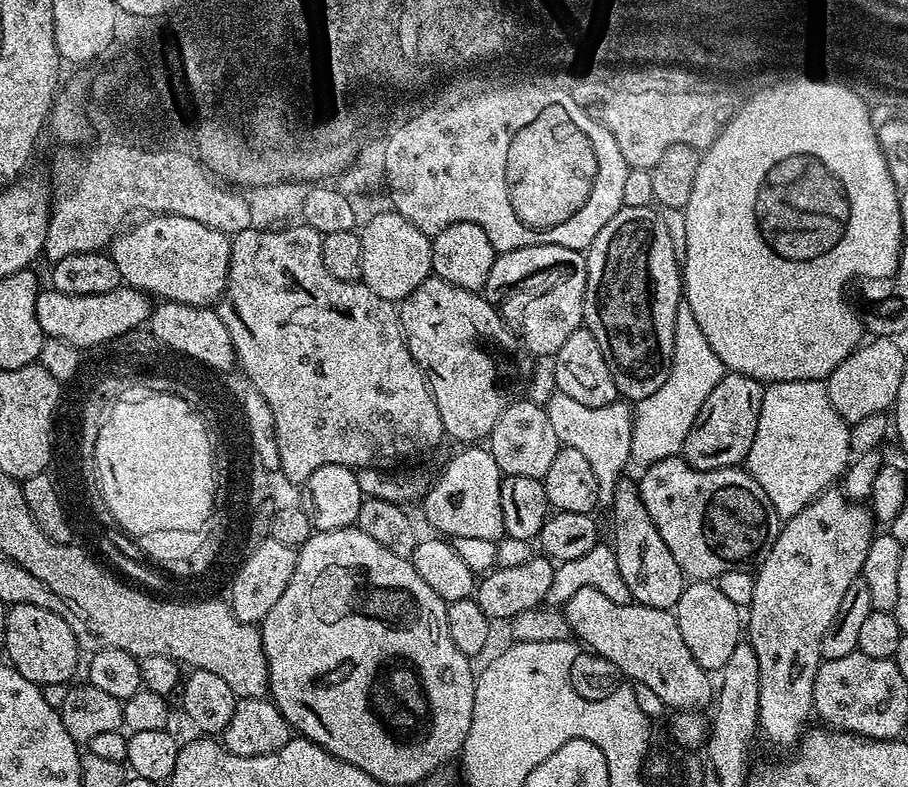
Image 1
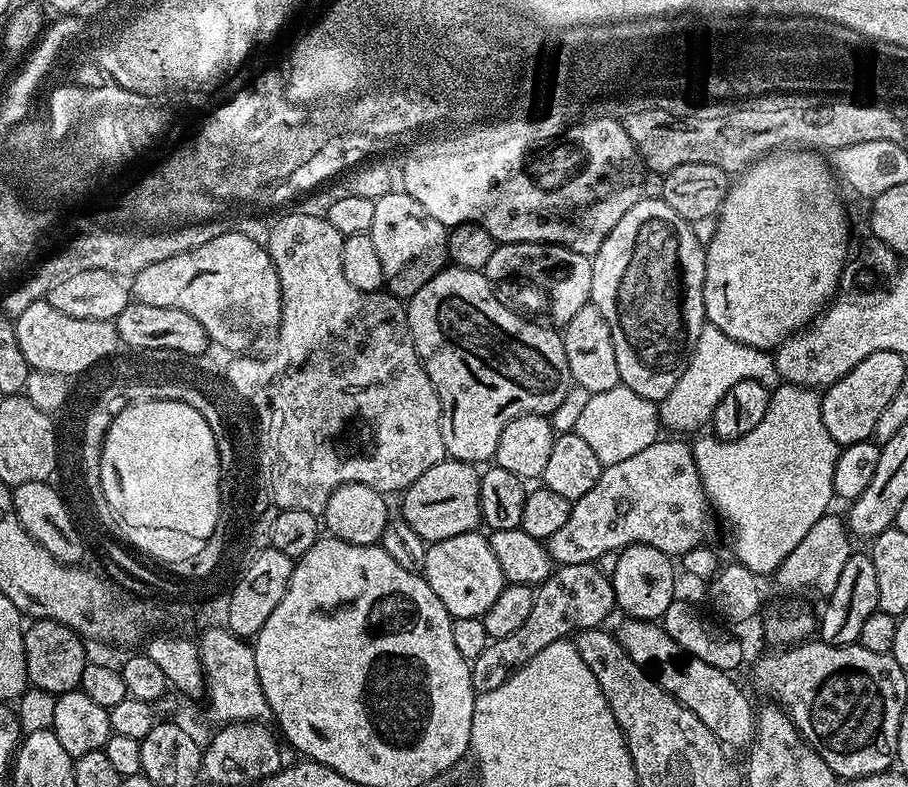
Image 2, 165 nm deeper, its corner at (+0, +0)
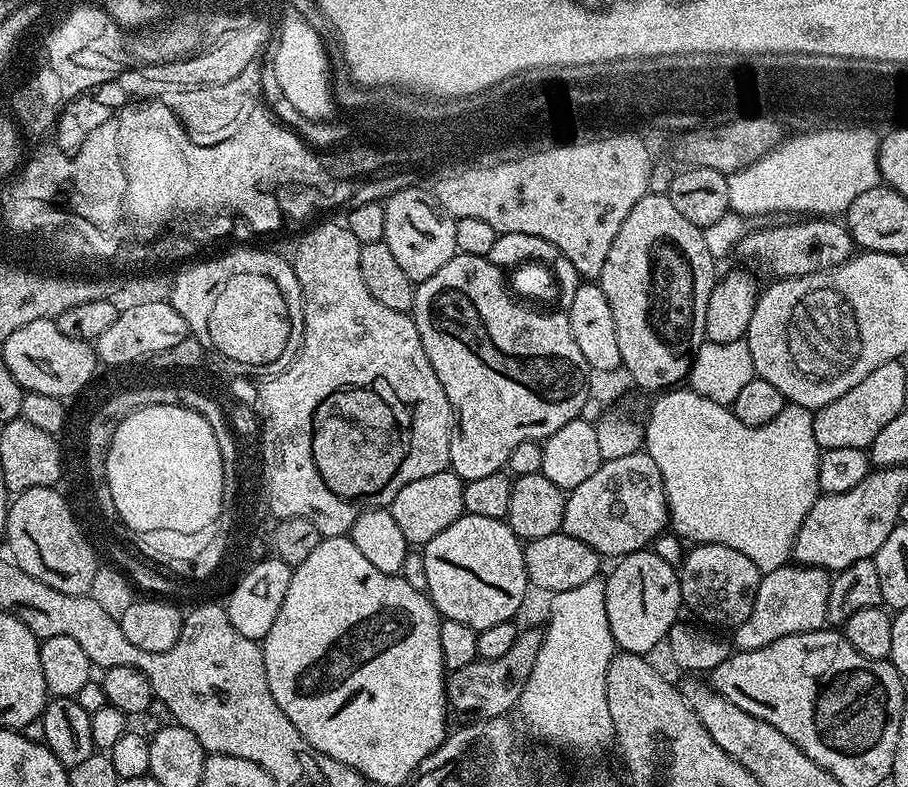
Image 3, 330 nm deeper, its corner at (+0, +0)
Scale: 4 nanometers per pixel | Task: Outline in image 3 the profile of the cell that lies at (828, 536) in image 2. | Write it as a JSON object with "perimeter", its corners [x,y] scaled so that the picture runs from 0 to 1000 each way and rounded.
{"perimeter":[[[869,714],[857,724],[840,728],[835,755],[830,755],[830,775],[826,775],[826,785],[808,799],[809,822],[816,828],[835,826],[870,806],[904,802],[912,785],[915,748],[916,732],[909,723],[891,722],[888,717]]]}

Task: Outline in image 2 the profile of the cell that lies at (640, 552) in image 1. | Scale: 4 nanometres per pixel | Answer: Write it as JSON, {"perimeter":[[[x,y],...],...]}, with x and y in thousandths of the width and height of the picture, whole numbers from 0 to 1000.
{"perimeter":[[[695,691],[692,696],[682,698],[682,703],[681,720],[673,732],[678,773],[697,788],[726,789],[747,757],[744,727],[740,723],[741,708],[715,691]]]}

